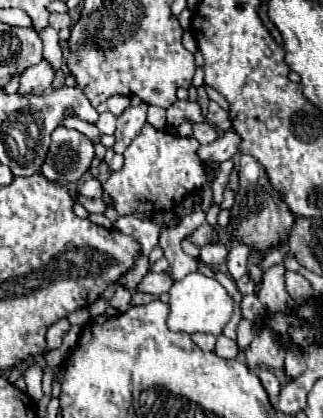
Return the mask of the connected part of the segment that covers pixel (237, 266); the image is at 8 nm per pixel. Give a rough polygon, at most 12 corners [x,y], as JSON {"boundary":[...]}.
{"boundary":[[233,243],[227,269],[235,281],[247,275],[249,245]]}

